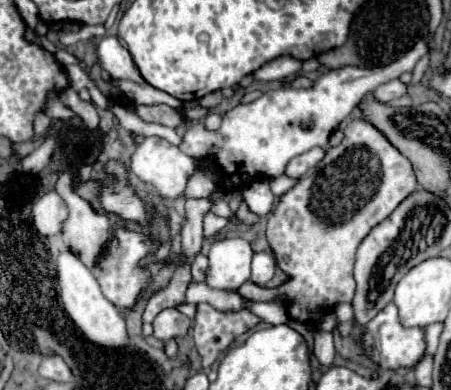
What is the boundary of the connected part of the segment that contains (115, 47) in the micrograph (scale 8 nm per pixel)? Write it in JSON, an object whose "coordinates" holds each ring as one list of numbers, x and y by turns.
{"coordinates":[[104,36,96,48,94,54,98,56,98,64,102,70,106,70,112,78,120,80,132,80,132,82,144,82,140,78,140,72,136,70,136,64,132,62,132,56,116,36]]}

